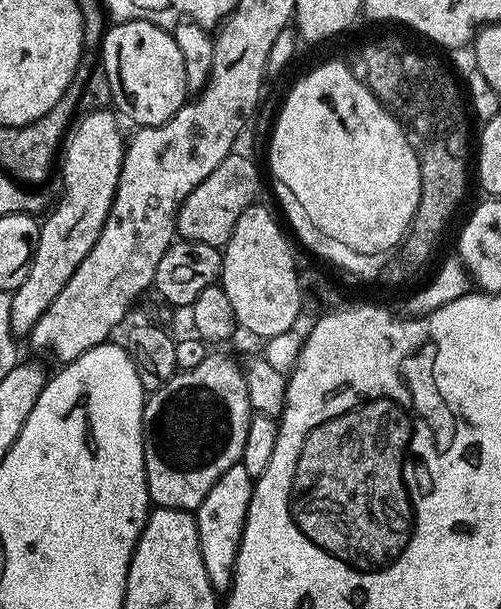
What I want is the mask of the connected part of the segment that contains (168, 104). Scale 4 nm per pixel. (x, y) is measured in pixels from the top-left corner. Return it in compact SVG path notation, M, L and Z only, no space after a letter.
M124 21L114 23L102 36L100 66L108 75L111 97L117 114L123 120L131 119L138 127L164 125L188 101L186 78L184 77L184 57L180 57L180 48L176 46L173 34L167 28L158 27L148 21Z

